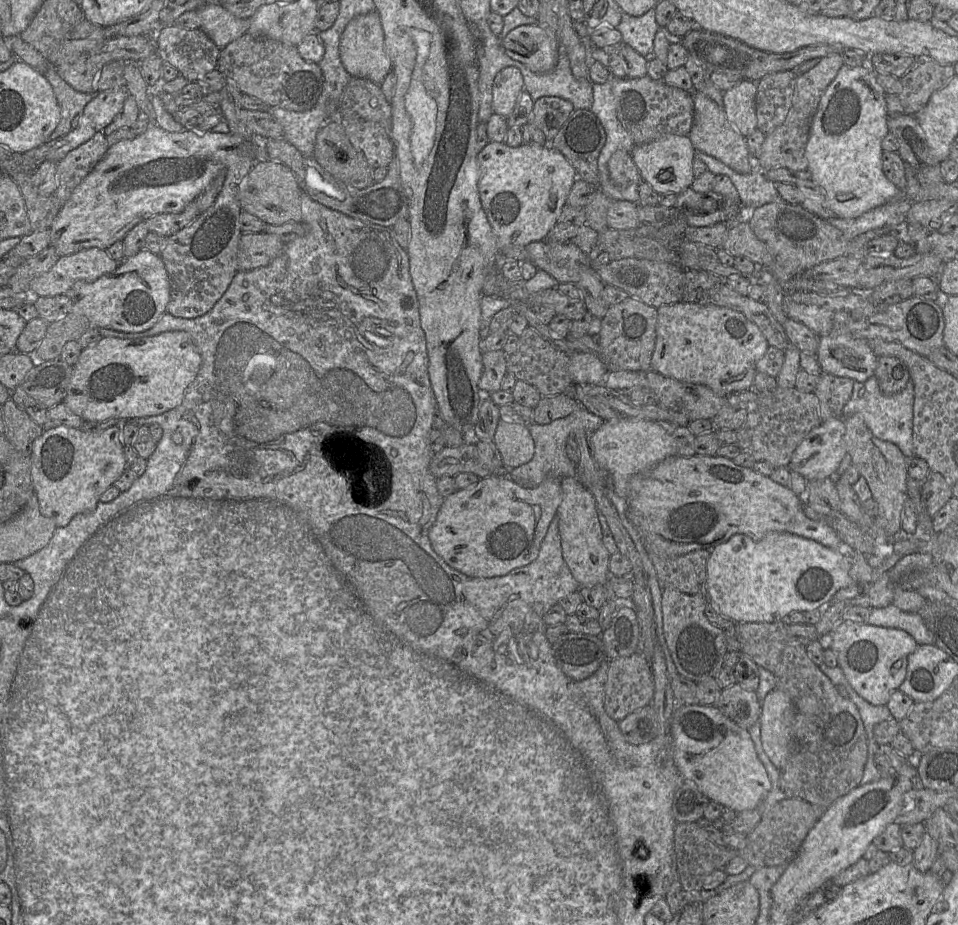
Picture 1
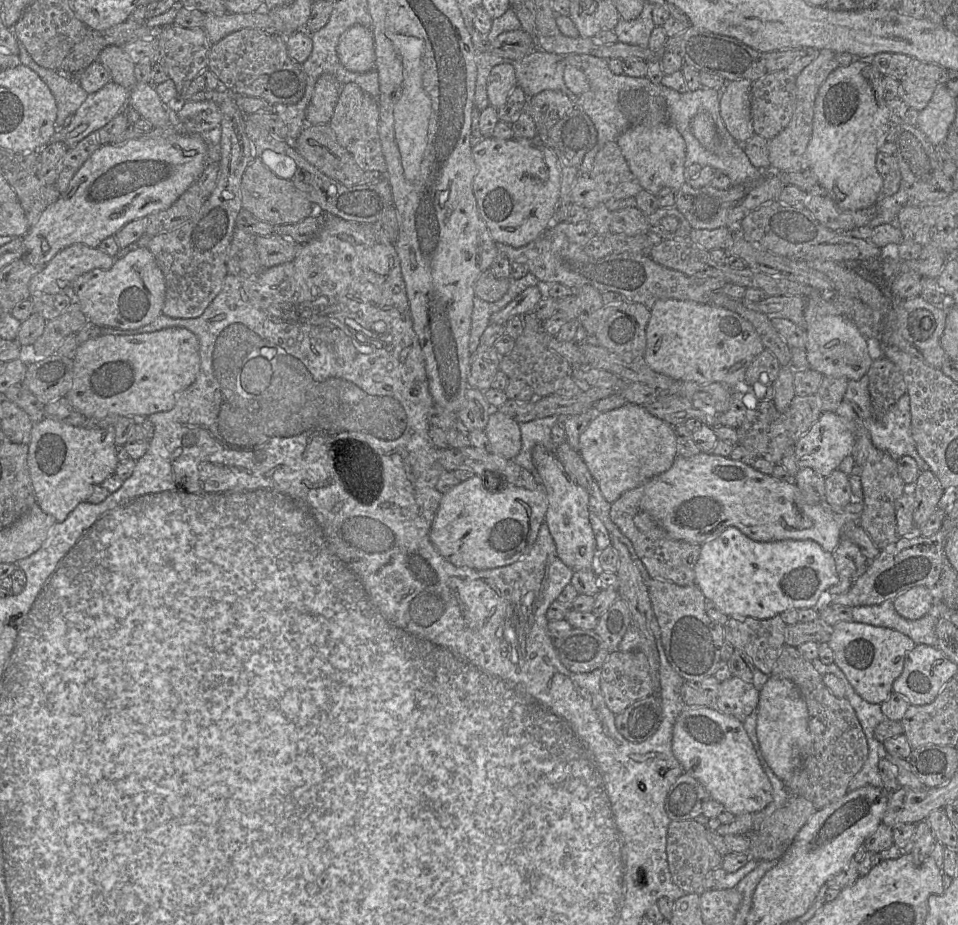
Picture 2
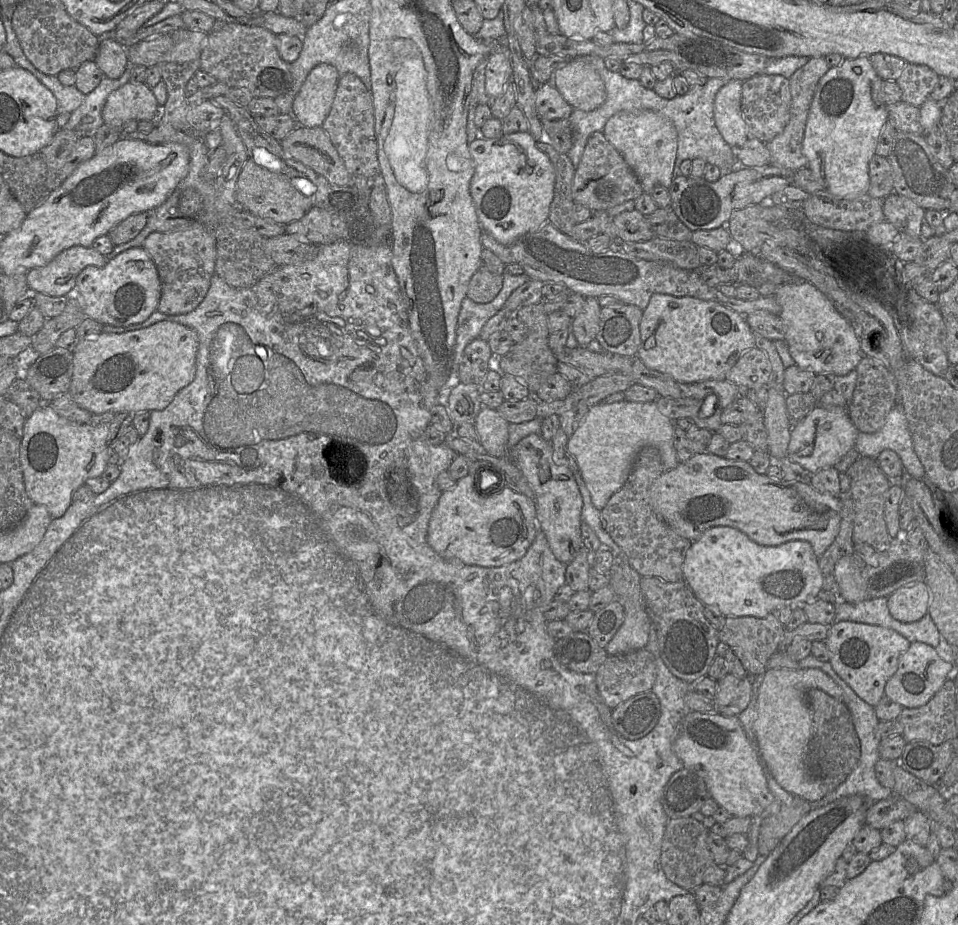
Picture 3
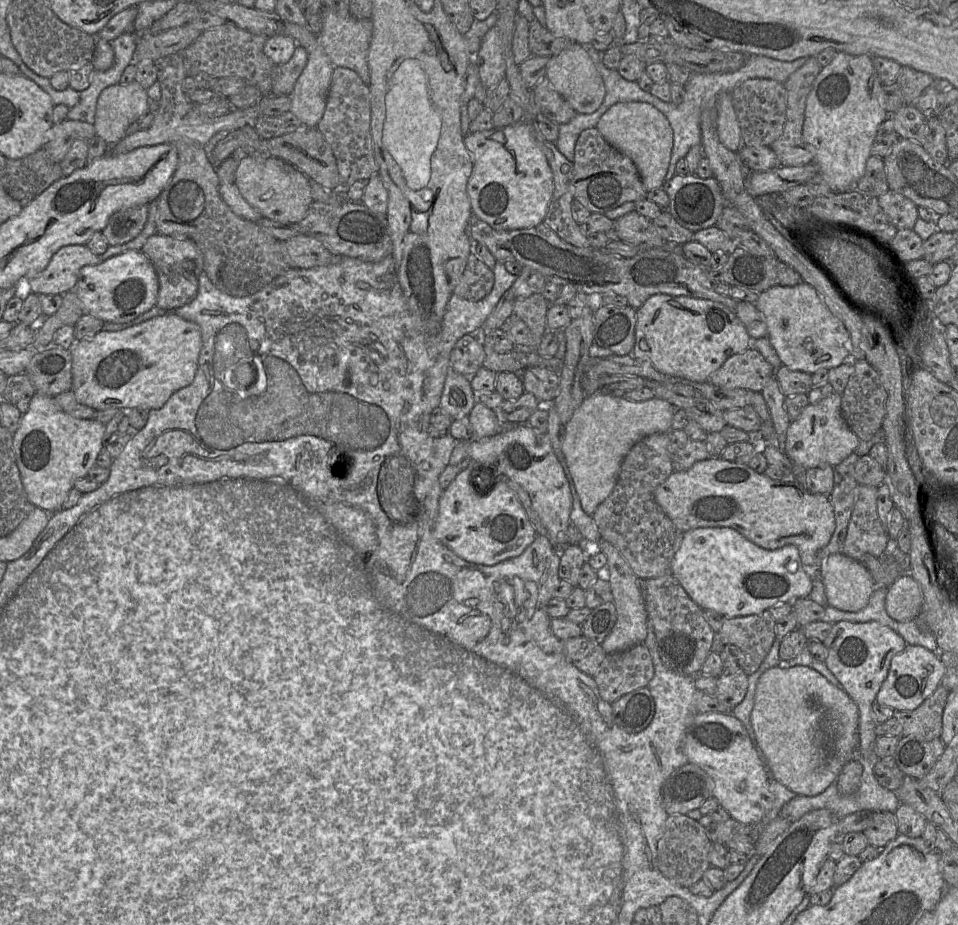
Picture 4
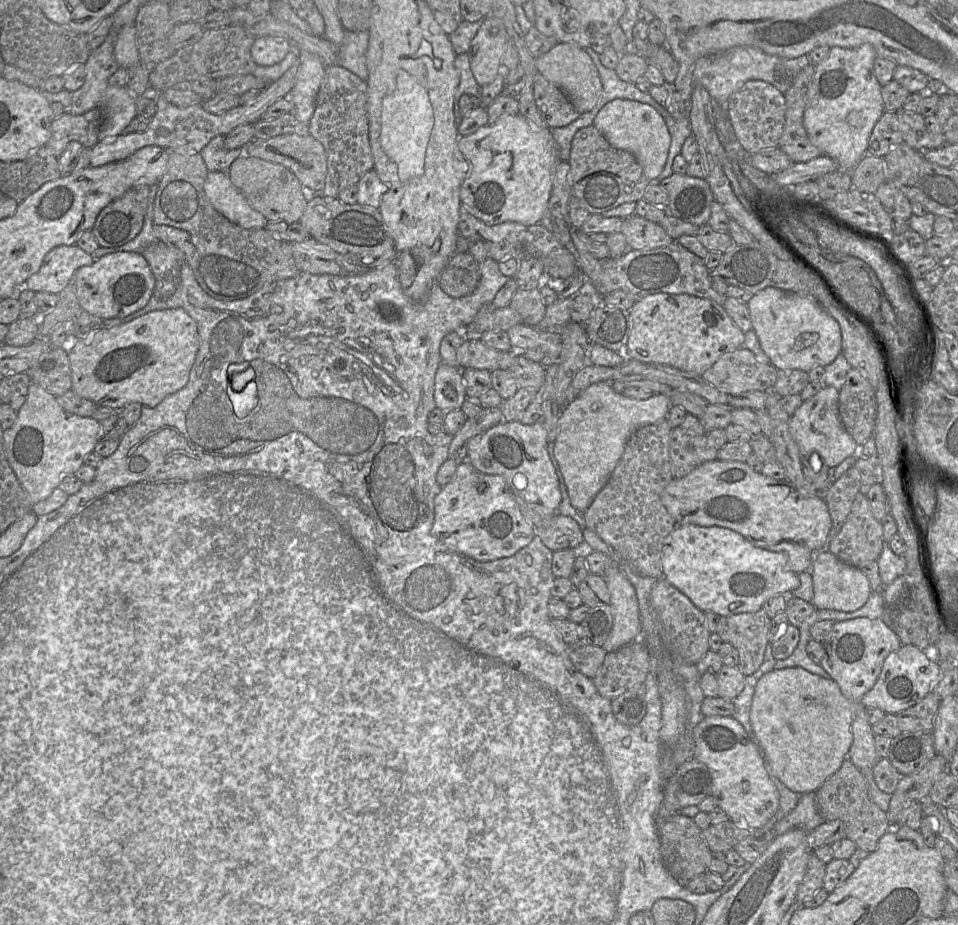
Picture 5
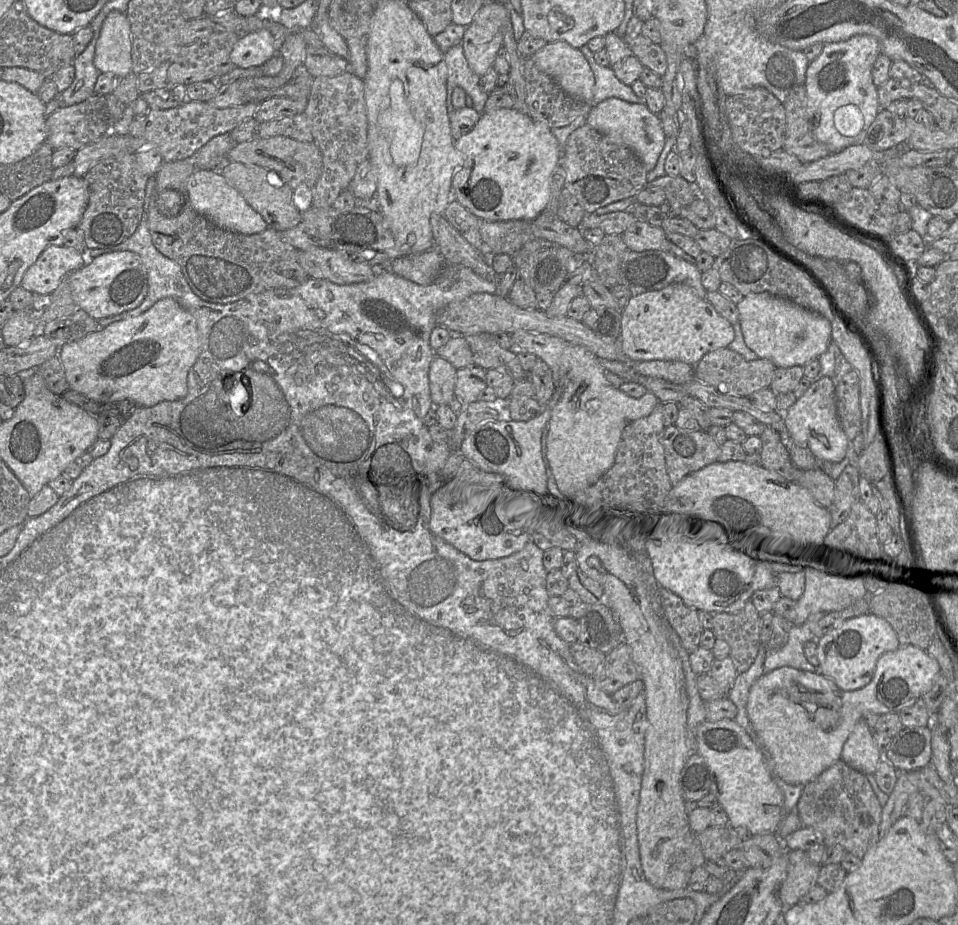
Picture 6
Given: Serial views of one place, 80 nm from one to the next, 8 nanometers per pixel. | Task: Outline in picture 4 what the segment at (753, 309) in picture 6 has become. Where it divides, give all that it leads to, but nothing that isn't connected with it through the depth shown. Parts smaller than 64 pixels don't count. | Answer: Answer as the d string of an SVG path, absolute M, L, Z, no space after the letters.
M805 282L795 286L773 286L759 293L755 306L767 324L767 336L782 365L790 370L813 374L819 369L831 369L851 358L850 336L843 323L819 298L816 290Z

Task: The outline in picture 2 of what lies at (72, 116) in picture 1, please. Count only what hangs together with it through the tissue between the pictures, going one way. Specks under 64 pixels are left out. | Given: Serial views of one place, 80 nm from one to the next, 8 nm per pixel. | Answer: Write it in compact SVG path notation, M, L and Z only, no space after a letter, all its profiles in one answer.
M19 41L20 63L36 72L52 92L57 107L56 130L64 127L68 115L74 115L85 101L88 93L79 85L77 78L69 78L58 70L39 66Z

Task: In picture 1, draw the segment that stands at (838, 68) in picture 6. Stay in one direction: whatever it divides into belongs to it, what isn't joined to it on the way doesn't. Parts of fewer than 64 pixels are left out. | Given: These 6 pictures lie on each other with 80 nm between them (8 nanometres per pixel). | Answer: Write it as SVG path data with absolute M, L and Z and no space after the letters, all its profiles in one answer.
M868 59L866 65L858 67L849 67L847 65L843 65L820 99L817 111L812 119L810 134L806 145L806 158L808 160L808 171L811 174L811 179L824 191L827 207L837 217L845 219L857 218L871 209L881 206L887 202L901 199L905 196L901 189L896 187L891 181L887 179L882 170L882 141L886 137L888 131L886 94L882 86L877 81L876 73L872 68L869 67Z

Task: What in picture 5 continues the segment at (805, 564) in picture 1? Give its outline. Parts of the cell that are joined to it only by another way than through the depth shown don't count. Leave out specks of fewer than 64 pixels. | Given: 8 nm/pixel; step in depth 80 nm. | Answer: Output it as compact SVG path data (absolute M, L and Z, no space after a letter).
M679 525L664 547L663 577L701 611L732 616L758 611L770 598L797 589L798 574L787 571L786 562L785 552L756 547L728 528Z

